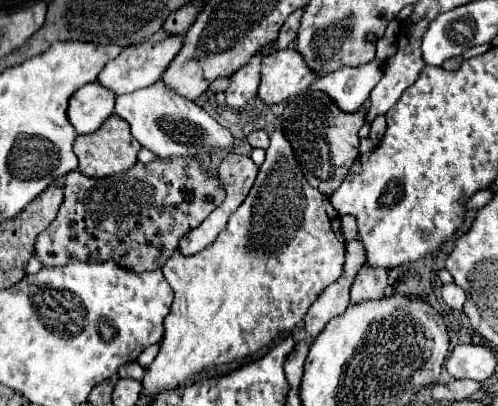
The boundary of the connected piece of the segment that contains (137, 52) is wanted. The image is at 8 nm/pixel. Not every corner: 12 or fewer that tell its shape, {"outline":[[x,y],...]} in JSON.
{"outline":[[182,36],[126,46],[98,82],[130,94],[160,80]]}

